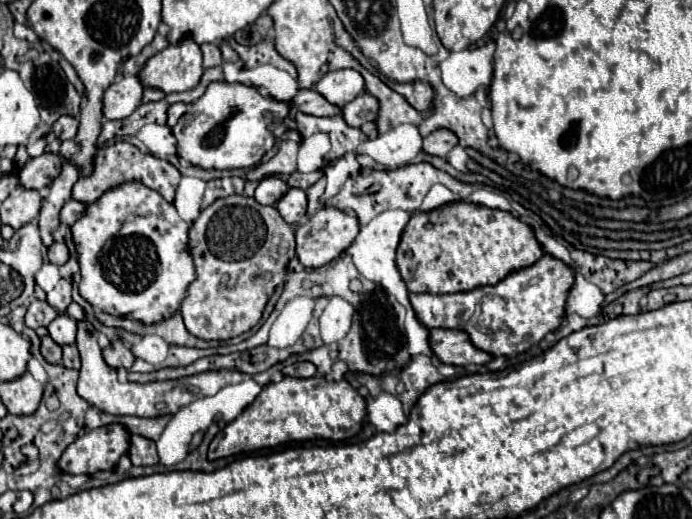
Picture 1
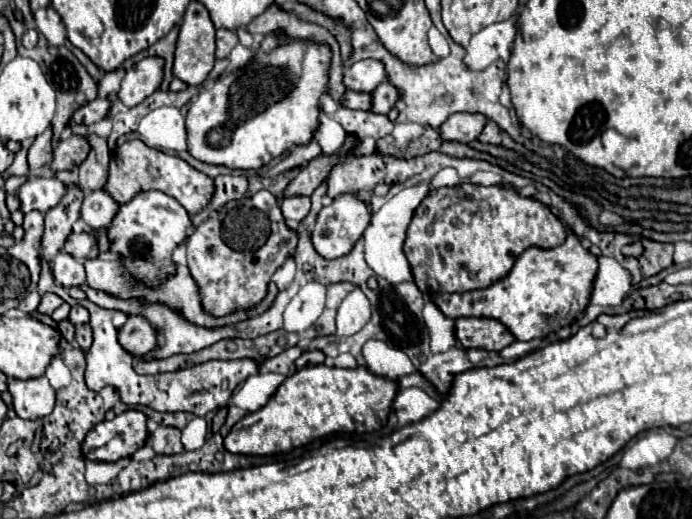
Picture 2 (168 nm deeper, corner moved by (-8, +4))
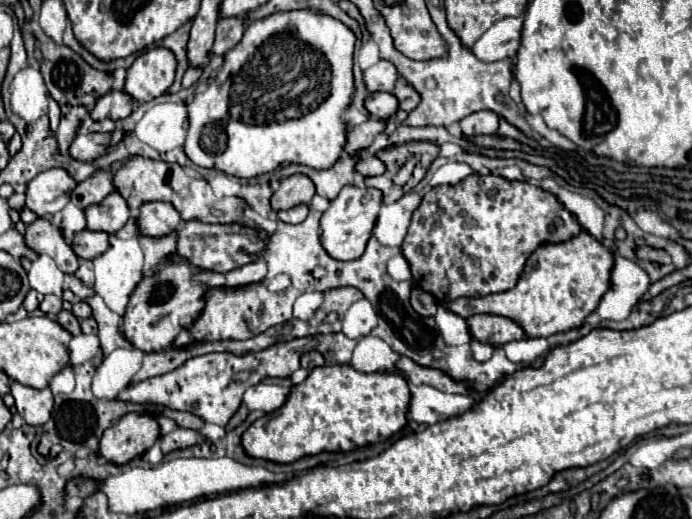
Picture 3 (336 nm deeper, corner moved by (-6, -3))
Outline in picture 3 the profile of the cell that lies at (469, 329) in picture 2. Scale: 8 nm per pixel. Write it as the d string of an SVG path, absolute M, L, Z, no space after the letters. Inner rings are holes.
M490 313L472 315L468 319L468 325L470 325L470 333L474 339L494 345L494 347L526 337L526 333L516 321L508 317L500 317L500 315L490 315Z

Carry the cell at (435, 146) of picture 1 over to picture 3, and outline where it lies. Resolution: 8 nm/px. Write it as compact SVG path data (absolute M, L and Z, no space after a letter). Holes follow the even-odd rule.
M476 111L468 117L464 117L460 121L460 127L466 137L474 137L474 135L482 135L482 133L496 133L498 123L500 123L500 117L494 111Z

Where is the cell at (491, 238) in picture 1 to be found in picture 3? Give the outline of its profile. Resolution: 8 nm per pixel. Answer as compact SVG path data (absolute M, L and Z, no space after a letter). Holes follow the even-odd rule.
M472 173L456 185L432 187L422 197L420 207L412 215L402 253L410 263L414 285L430 291L438 303L446 305L460 297L484 297L512 289L520 279L524 263L542 243L568 241L580 231L582 227L578 225L576 217L564 209L556 195L528 181L510 181L492 173Z

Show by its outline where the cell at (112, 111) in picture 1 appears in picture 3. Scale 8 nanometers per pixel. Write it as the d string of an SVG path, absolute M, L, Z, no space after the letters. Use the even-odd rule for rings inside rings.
M148 49L146 53L138 55L138 59L128 69L124 91L140 103L152 101L154 97L166 93L166 89L174 83L174 73L176 57L170 49Z

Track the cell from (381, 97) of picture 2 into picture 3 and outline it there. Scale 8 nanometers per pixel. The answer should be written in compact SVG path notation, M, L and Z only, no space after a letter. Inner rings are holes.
M400 77L398 83L396 83L396 89L394 89L394 95L398 95L398 101L400 101L400 109L404 111L412 111L416 109L416 105L420 103L420 93L404 79Z

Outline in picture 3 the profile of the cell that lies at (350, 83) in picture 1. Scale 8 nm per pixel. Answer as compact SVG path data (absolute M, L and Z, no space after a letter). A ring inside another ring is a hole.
M378 61L370 69L364 71L364 81L370 93L374 91L394 91L398 79L398 71L390 61Z

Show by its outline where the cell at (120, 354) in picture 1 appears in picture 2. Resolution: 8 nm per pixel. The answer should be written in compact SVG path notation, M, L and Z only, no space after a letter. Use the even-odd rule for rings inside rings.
M128 318L128 322L118 330L118 342L126 352L136 358L146 356L150 350L156 348L156 332L144 318Z

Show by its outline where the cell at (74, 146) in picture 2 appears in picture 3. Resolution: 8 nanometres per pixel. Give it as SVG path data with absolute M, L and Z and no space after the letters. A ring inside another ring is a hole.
M112 133L76 135L70 145L70 155L78 161L94 161L112 149Z

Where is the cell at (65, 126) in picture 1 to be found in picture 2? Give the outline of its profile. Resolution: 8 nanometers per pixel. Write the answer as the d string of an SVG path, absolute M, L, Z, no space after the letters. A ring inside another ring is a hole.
M96 98L96 100L84 104L82 108L78 108L72 118L74 118L76 124L92 126L92 124L100 122L108 114L110 106L112 106L112 100L108 100L108 98Z

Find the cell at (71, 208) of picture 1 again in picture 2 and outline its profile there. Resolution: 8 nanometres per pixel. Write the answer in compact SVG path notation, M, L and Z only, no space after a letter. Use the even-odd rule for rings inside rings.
M94 190L84 196L80 218L94 230L106 228L110 224L112 216L116 214L116 208L118 208L118 204L112 200L112 196L108 196L108 192Z

